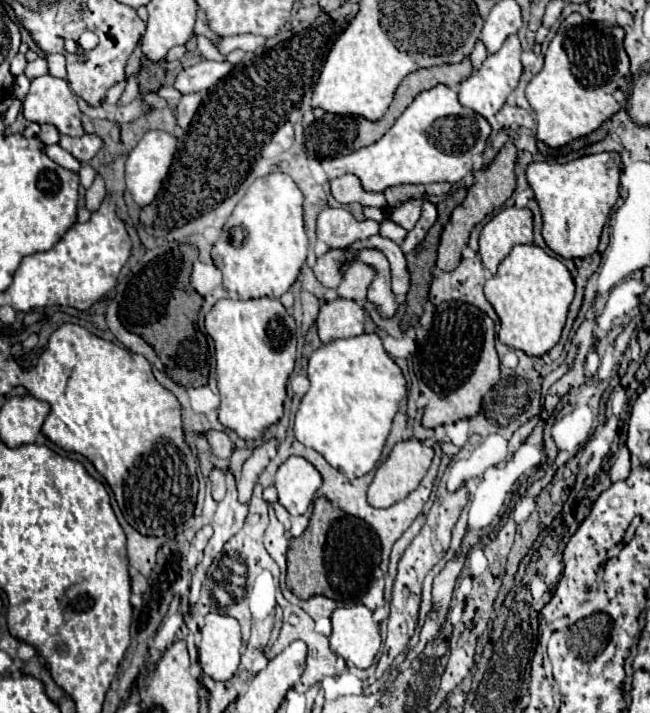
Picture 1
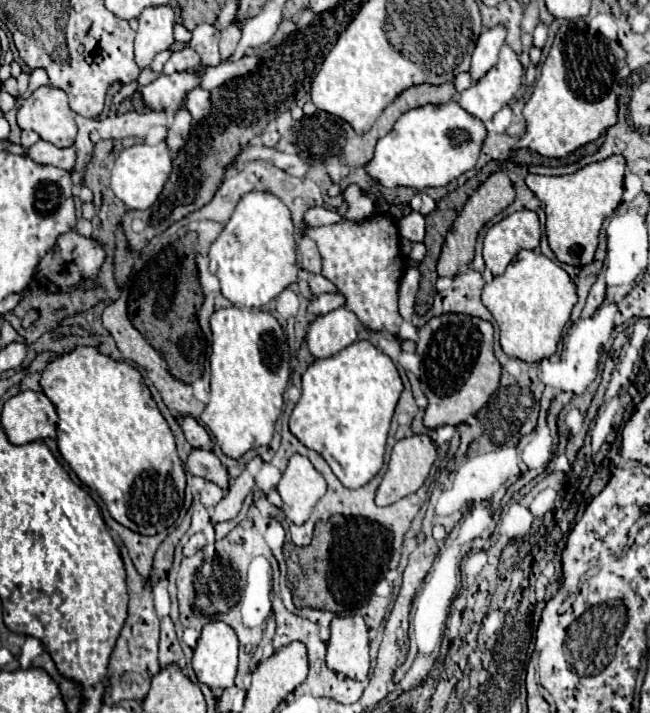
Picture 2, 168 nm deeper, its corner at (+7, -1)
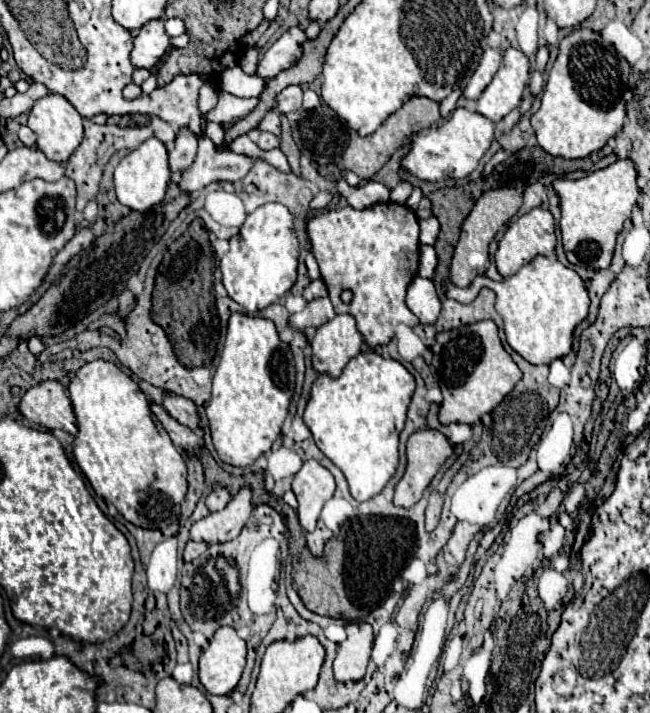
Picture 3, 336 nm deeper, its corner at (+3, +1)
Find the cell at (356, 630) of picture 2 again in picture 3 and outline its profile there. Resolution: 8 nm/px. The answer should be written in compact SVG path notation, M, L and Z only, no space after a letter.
M356 621L346 627L348 639L338 645L338 655L334 659L334 677L340 683L360 681L366 673L372 651L372 627L366 621Z

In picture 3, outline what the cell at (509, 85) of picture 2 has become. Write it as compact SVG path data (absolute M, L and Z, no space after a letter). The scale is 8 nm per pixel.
M506 49L498 73L476 101L476 111L498 123L520 105L528 77L528 57L520 49Z

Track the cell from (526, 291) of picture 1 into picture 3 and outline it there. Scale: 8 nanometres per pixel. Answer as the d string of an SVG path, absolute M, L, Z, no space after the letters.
M538 255L516 275L502 281L490 281L488 289L496 293L496 311L504 319L504 333L514 351L532 365L550 365L554 359L572 351L572 333L588 317L588 291L580 275L564 267L556 257Z

